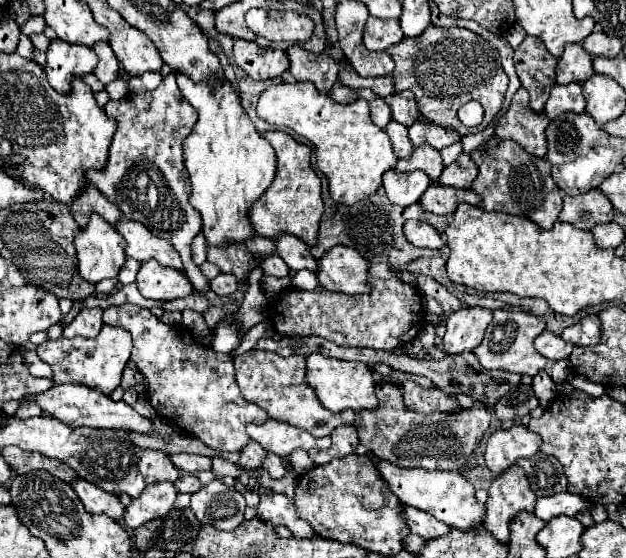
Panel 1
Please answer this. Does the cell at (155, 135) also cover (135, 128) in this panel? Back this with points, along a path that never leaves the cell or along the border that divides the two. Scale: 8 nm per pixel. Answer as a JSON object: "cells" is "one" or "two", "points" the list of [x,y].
{"cells":"one","points":[[141,141]]}

